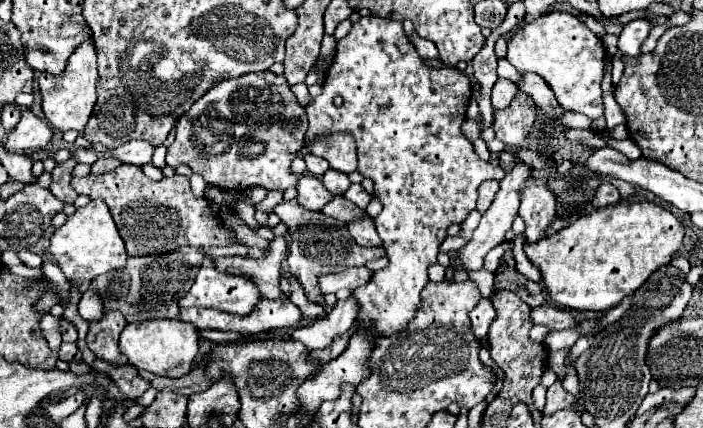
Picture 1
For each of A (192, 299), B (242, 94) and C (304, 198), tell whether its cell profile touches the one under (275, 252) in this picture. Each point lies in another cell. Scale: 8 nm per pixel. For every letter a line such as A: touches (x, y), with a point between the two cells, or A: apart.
A: touches (253, 283)
B: apart
C: apart

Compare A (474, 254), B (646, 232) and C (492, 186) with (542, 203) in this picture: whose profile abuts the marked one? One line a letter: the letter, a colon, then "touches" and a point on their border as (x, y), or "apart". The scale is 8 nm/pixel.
A: touches (519, 197)
B: touches (534, 241)
C: apart

